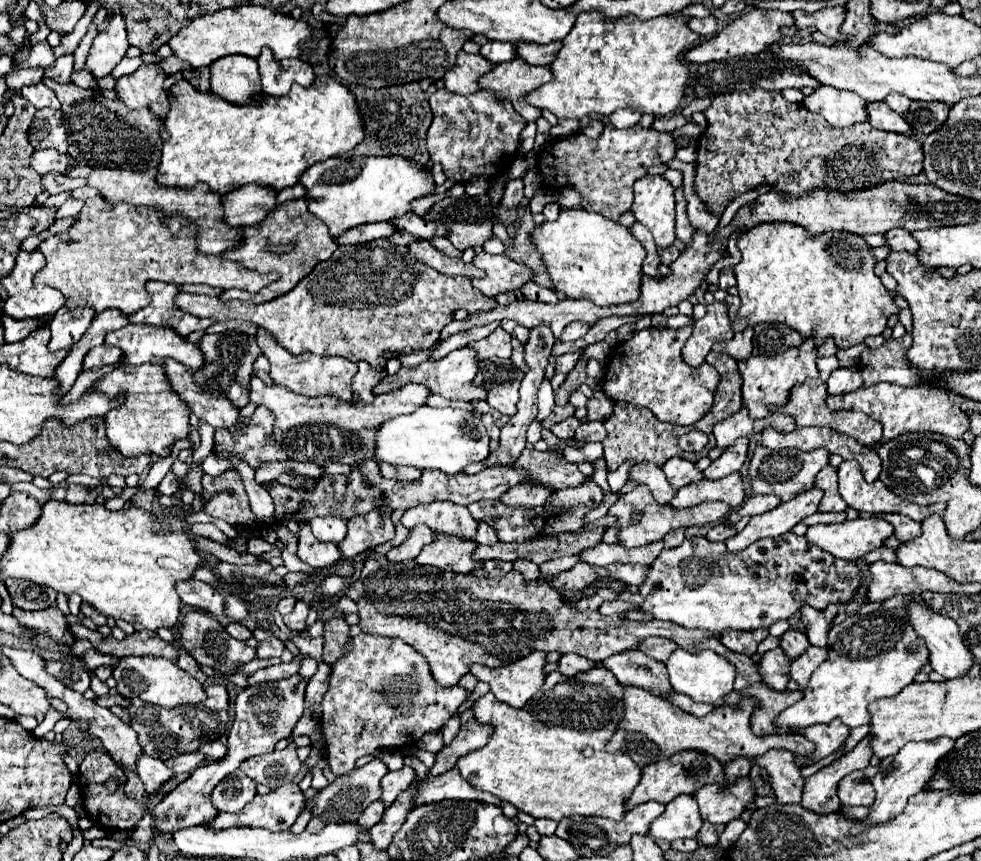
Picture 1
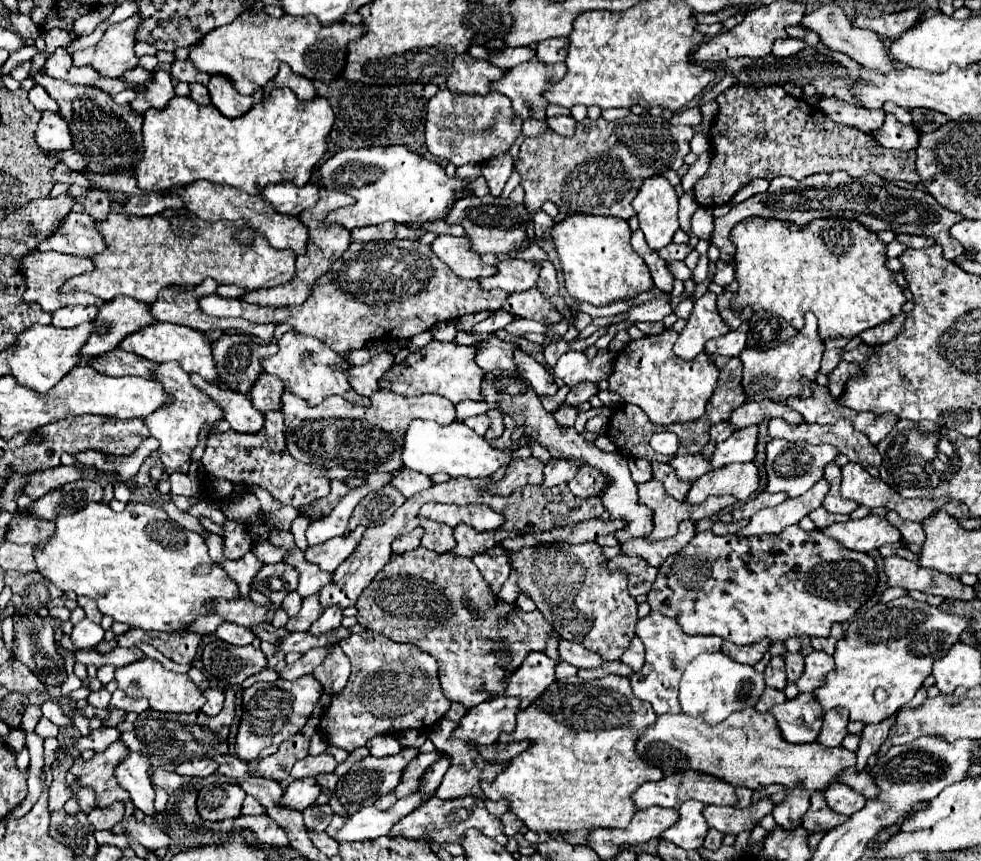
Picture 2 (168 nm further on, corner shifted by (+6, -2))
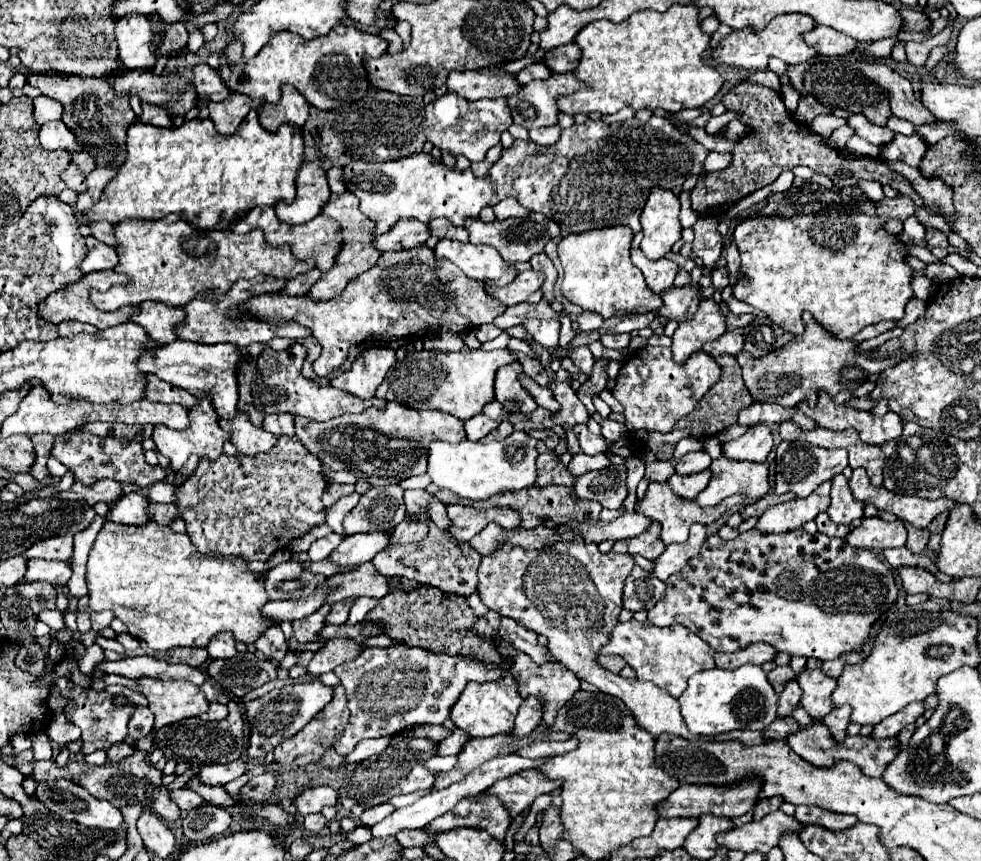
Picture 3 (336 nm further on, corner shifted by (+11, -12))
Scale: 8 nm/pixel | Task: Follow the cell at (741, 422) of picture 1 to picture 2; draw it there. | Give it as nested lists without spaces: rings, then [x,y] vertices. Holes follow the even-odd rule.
[[[771,400],[745,402],[745,406],[739,406],[737,410],[733,410],[729,422],[735,424],[737,428],[753,426],[753,424],[761,424],[761,422],[771,420],[771,418],[781,418],[785,414],[785,410],[787,410],[785,404],[777,404]]]

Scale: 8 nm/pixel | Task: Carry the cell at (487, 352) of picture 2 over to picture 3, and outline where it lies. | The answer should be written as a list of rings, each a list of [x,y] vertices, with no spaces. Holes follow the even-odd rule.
[[[512,362],[504,368],[500,368],[496,372],[496,380],[494,380],[494,396],[510,412],[514,412],[514,410],[532,412],[532,410],[536,410],[536,404],[534,404],[532,396],[528,396],[528,392],[520,386],[520,382],[518,382],[520,372],[522,372],[520,362]],[[508,400],[514,400],[514,402],[520,402],[520,404],[508,404]]]

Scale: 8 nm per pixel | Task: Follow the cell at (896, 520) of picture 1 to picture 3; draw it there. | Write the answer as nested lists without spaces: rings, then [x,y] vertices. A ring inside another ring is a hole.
[[[904,524],[904,528],[908,530],[908,542],[906,542],[906,546],[912,550],[912,552],[916,552],[916,554],[920,554],[924,548],[926,548],[926,544],[928,544],[928,536],[930,536],[930,532],[928,530],[918,530],[918,528],[914,528],[912,524]]]

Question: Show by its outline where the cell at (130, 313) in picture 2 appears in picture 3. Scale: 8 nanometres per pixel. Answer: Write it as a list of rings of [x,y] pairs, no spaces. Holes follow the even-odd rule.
[[[144,302],[138,306],[138,312],[130,316],[130,322],[140,324],[152,342],[170,344],[176,340],[174,326],[184,320],[180,308],[170,308],[162,302]]]

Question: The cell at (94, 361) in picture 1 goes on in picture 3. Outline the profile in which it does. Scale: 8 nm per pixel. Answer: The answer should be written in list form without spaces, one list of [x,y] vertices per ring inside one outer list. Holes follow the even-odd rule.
[[[144,374],[144,380],[146,380],[146,392],[144,394],[150,400],[178,402],[178,404],[182,404],[186,408],[192,408],[194,402],[196,402],[196,398],[190,392],[186,392],[186,390],[182,390],[178,386],[172,386],[172,384],[156,378],[154,374]]]

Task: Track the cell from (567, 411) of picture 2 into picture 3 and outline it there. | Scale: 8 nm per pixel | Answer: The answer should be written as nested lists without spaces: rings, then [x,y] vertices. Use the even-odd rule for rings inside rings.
[[[570,380],[568,382],[552,382],[550,390],[554,392],[554,398],[560,404],[560,410],[556,414],[552,414],[552,422],[556,426],[586,424],[590,414],[588,414],[586,406],[580,402],[580,398],[576,396],[576,392],[570,388]]]

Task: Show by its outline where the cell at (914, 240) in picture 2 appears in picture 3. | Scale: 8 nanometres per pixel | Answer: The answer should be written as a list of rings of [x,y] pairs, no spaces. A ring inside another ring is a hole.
[[[934,228],[926,230],[926,248],[946,248],[948,246],[948,238],[944,234],[940,234]]]

